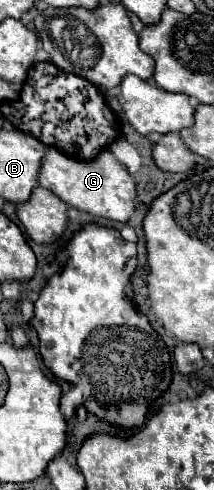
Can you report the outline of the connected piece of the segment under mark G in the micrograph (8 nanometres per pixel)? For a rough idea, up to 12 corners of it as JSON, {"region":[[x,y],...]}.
{"region":[[47,147],[37,181],[79,211],[127,221],[133,177],[107,149]]}

